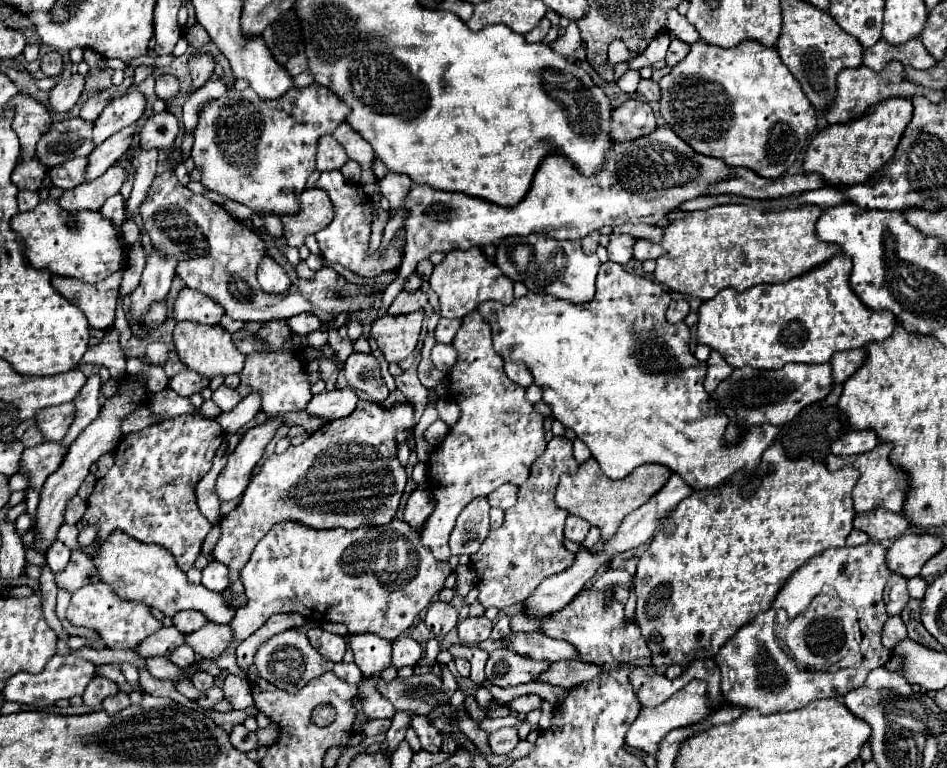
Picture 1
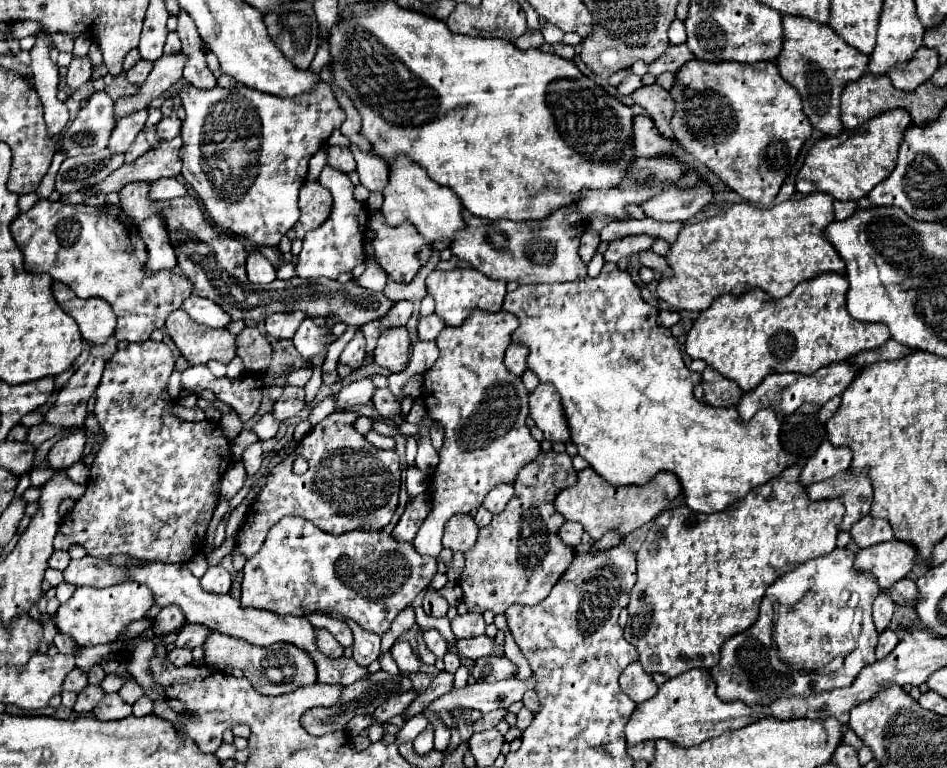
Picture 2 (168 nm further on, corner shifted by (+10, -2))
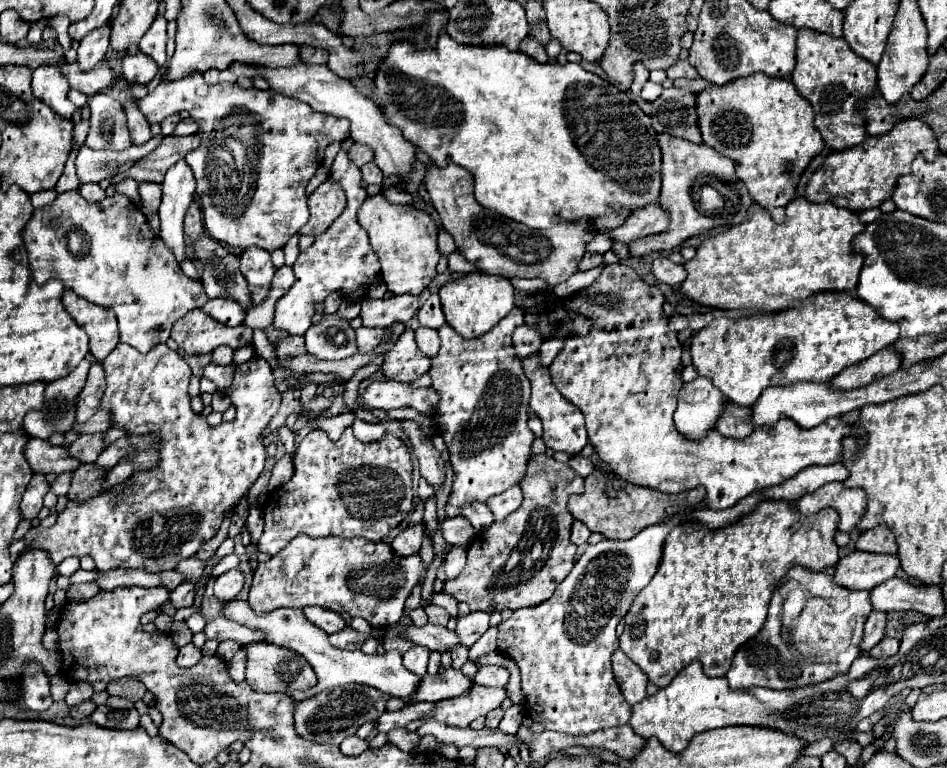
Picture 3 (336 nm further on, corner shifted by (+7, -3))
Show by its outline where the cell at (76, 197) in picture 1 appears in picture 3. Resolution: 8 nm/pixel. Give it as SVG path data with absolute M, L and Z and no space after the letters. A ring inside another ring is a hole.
M166 136L148 156L138 160L132 168L120 174L120 180L132 178L136 182L162 182L164 174L168 172L170 166L176 162L184 160L184 156L198 148L200 138L198 136L188 136L188 138L178 138L178 136Z

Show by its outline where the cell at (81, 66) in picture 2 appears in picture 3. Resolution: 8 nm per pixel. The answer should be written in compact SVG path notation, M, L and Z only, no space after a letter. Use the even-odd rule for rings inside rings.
M108 24L92 30L92 34L88 34L80 42L78 66L82 72L90 72L92 68L96 68L104 60L104 54L108 50L108 42L110 42L110 26Z

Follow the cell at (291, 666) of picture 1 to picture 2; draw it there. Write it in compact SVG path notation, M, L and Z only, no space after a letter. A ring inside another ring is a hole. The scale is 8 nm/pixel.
M213 631L205 641L205 663L219 671L225 669L227 665L241 669L249 679L249 683L253 685L253 689L259 691L261 695L283 695L303 685L313 685L317 681L315 663L305 651L297 649L295 645L275 643L271 647L255 647L243 639L223 635L217 631Z

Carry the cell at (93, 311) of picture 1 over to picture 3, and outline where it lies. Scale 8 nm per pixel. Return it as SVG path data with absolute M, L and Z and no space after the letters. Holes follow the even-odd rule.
M72 290L64 292L62 304L66 312L76 320L76 324L88 334L90 354L102 362L120 342L114 312L76 296Z

